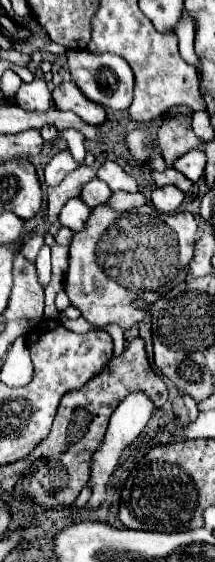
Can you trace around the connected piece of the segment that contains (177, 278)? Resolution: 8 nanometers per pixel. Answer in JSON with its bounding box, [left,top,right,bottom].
[64,203,196,329]

